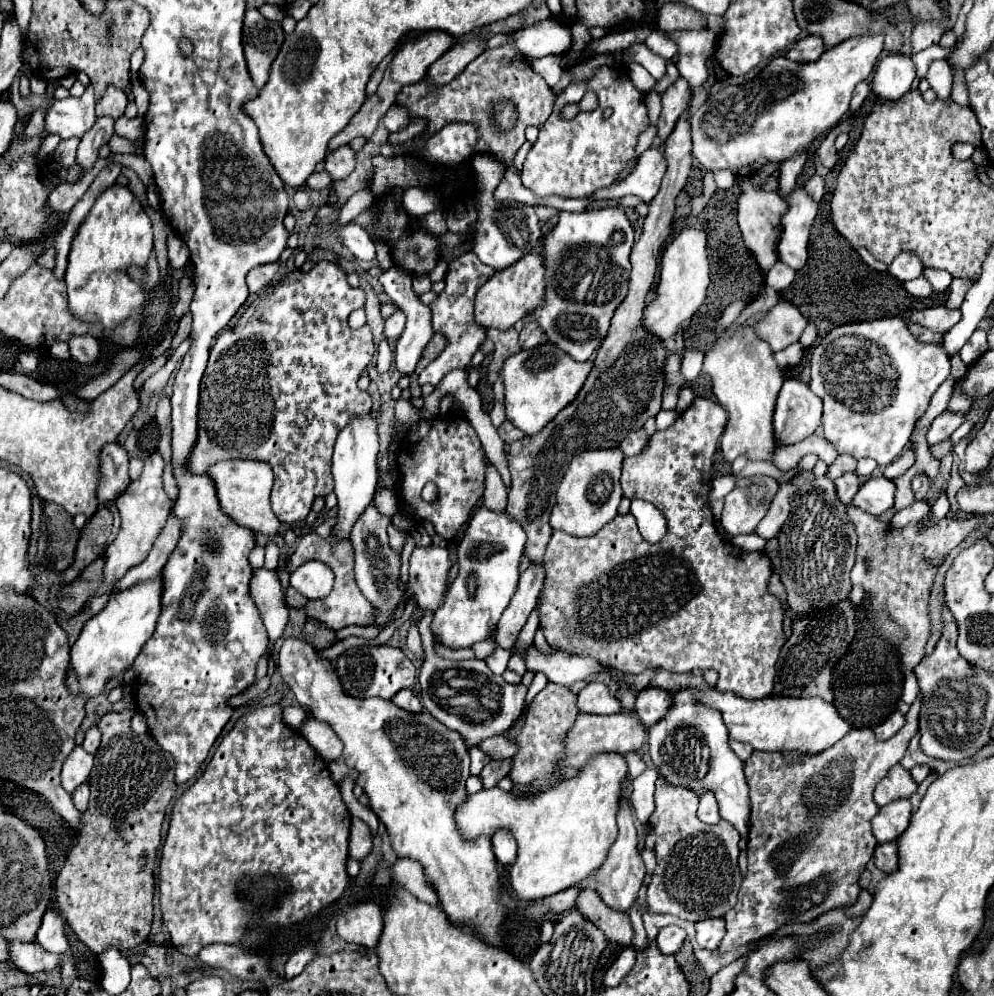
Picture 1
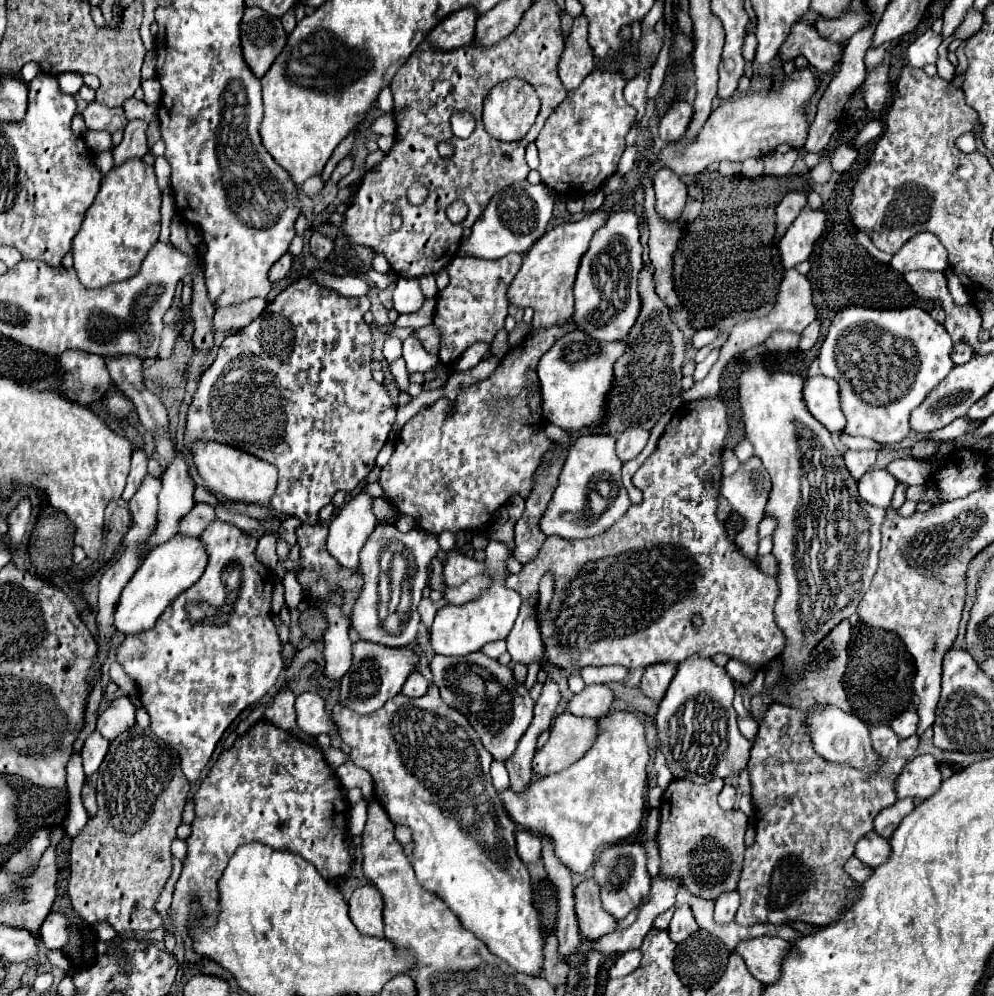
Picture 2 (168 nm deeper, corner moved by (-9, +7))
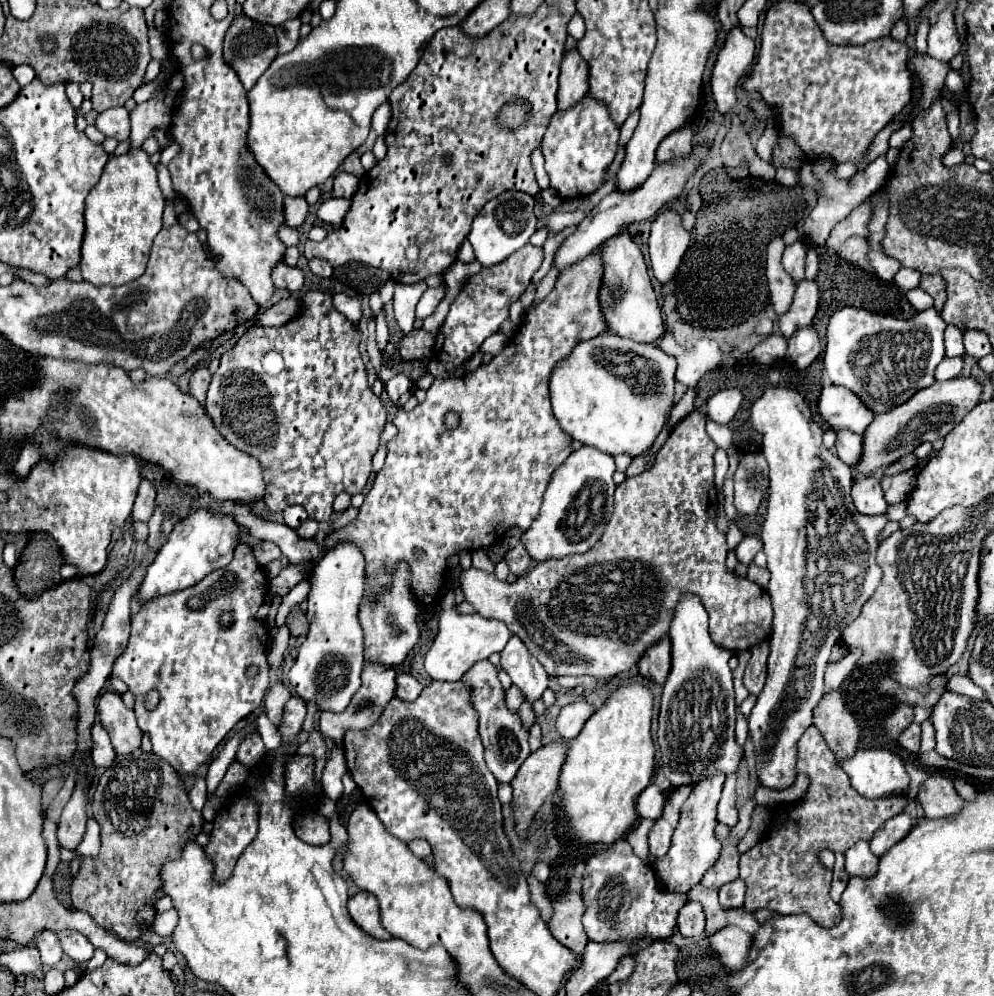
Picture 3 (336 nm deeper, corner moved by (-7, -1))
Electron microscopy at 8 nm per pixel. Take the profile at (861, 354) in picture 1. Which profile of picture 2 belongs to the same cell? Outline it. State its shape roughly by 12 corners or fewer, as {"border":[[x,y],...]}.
{"border":[[850,306],[820,372],[844,432],[904,440],[952,370],[952,338],[922,308]]}

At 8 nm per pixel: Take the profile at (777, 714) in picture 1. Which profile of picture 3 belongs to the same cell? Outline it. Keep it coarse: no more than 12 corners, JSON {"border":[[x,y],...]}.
{"border":[[862,750],[838,766],[864,798],[908,792],[904,762]]}

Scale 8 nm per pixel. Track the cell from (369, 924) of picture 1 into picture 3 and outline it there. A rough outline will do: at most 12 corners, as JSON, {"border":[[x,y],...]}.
{"border":[[370,892],[348,900],[352,920],[372,938],[390,932],[380,922],[378,902]]}

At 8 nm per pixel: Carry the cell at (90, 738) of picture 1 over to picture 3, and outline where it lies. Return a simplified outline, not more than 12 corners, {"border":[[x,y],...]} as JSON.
{"border":[[120,694],[98,700],[98,718],[118,754],[140,746],[142,730]]}

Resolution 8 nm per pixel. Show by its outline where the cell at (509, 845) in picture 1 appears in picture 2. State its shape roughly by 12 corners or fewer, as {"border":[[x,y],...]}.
{"border":[[516,832],[524,864],[540,860],[542,842],[532,832]]}

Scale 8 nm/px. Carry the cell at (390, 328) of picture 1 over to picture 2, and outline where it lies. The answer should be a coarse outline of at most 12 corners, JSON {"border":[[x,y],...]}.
{"border":[[398,278],[394,308],[410,314],[422,308],[420,282]]}

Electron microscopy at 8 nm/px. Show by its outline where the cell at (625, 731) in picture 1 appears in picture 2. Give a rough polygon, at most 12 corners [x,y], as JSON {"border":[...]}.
{"border":[[558,714],[532,764],[542,778],[572,766],[596,738],[596,718]]}

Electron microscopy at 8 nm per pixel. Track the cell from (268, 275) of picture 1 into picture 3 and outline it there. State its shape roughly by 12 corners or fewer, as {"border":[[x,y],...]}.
{"border":[[280,262],[274,266],[276,288],[298,292],[304,284],[300,268]]}

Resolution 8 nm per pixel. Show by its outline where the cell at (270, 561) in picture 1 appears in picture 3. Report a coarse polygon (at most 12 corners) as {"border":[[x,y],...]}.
{"border":[[288,626],[274,630],[268,646],[268,668],[278,670],[290,642]]}

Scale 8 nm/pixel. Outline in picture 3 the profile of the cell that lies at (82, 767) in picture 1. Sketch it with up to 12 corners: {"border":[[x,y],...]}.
{"border":[[100,722],[92,730],[92,762],[108,768],[116,752]]}

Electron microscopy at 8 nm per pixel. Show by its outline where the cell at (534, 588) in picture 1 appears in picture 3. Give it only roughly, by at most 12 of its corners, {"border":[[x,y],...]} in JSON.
{"border":[[518,636],[502,650],[502,668],[534,702],[548,674]]}

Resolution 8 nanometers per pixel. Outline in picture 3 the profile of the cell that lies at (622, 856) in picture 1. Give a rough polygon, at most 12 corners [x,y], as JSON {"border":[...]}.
{"border":[[620,840],[586,860],[596,942],[668,938],[686,894]]}

